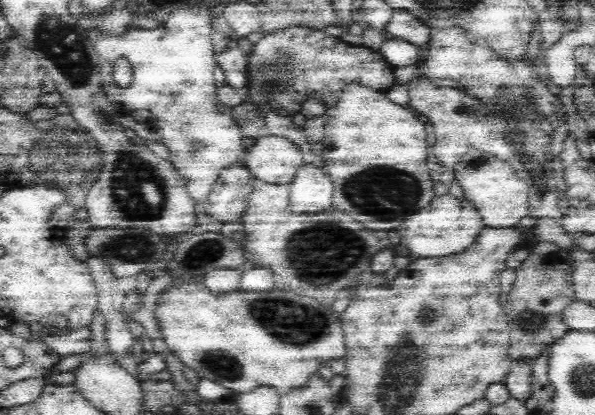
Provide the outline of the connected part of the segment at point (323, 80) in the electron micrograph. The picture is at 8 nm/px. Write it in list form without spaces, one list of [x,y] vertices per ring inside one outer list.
[[[292,27],[286,32],[264,36],[262,40],[253,46],[249,61],[251,64],[249,66],[251,83],[250,87],[244,92],[247,92],[247,95],[252,98],[252,102],[258,108],[262,108],[262,111],[273,111],[275,108],[290,116],[295,111],[300,110],[300,104],[304,102],[304,98],[310,92],[316,92],[317,96],[320,96],[329,108],[338,102],[347,84],[364,84],[385,94],[392,90],[392,86],[397,84],[396,67],[386,62],[379,51],[361,45],[353,46],[348,42],[343,42],[340,38],[328,36],[325,32],[300,27]]]

